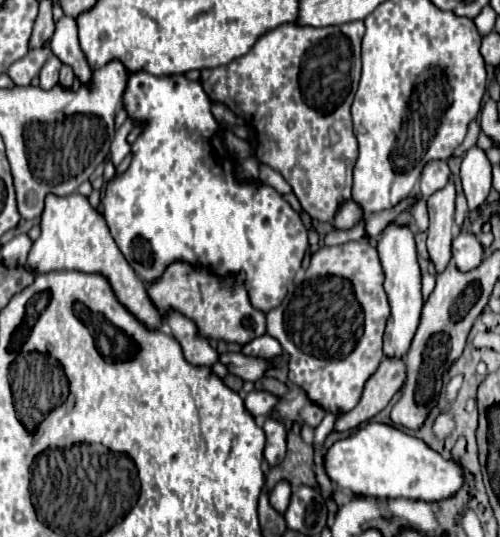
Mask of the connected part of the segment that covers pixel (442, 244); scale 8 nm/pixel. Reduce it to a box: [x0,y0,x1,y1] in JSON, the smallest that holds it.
[427,180,455,272]

